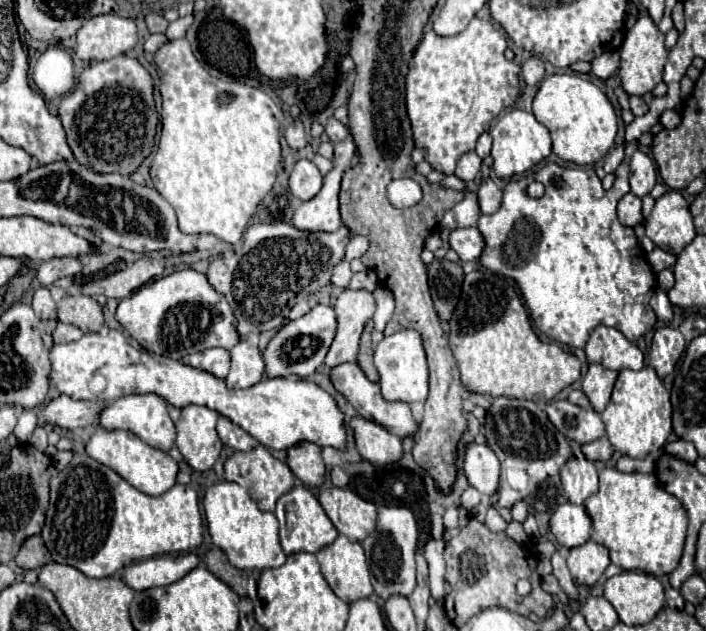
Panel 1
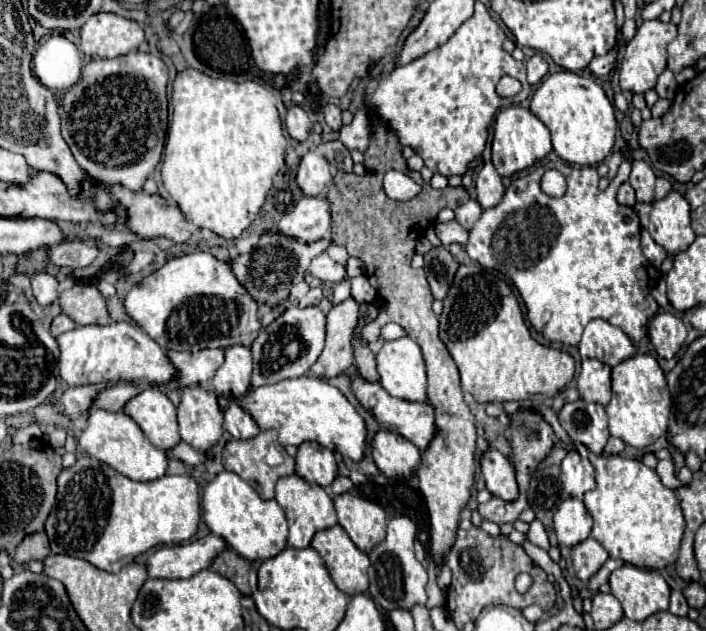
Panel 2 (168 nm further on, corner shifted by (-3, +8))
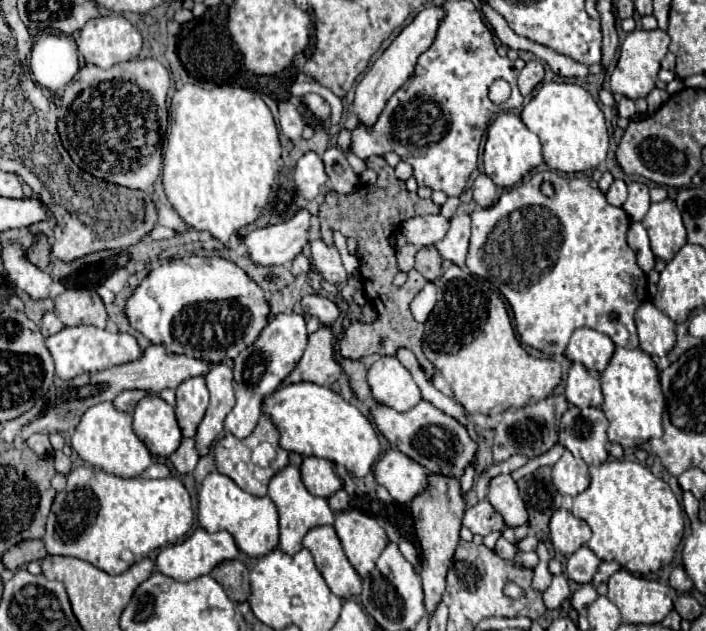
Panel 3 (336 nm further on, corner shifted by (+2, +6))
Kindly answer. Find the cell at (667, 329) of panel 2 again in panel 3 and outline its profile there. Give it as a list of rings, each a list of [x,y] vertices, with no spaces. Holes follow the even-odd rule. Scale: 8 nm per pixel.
[[[643,302],[637,308],[635,326],[639,334],[639,348],[643,352],[651,356],[665,356],[675,346],[675,322],[651,302]]]

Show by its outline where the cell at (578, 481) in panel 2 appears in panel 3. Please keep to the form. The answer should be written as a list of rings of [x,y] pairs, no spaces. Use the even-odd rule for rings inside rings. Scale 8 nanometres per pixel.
[[[563,452],[563,456],[553,466],[553,484],[561,494],[577,496],[589,486],[589,470],[587,464],[575,458],[571,452]]]

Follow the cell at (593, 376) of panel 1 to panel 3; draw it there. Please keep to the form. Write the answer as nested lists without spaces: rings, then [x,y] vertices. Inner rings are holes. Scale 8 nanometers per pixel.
[[[573,364],[565,382],[565,398],[577,408],[585,408],[585,406],[599,408],[603,404],[599,372],[587,370],[583,368],[583,364]]]

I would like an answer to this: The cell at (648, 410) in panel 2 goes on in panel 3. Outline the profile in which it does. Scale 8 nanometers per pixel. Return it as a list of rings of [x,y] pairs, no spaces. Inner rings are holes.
[[[615,348],[605,372],[601,374],[601,388],[605,402],[601,410],[609,420],[609,440],[623,448],[637,448],[651,438],[663,436],[662,415],[666,408],[665,398],[659,384],[659,370],[649,354],[643,350]]]

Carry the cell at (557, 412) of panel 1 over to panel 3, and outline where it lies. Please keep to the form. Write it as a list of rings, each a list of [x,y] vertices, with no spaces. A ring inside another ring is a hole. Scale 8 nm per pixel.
[[[569,406],[559,424],[559,444],[589,466],[607,460],[611,442],[607,438],[607,418],[601,408]]]

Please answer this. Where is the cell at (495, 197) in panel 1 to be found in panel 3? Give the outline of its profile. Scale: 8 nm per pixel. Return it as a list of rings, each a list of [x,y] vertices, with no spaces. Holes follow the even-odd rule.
[[[479,174],[473,182],[473,200],[479,206],[487,208],[493,204],[495,196],[497,196],[497,186],[493,184],[493,180],[487,174]]]

